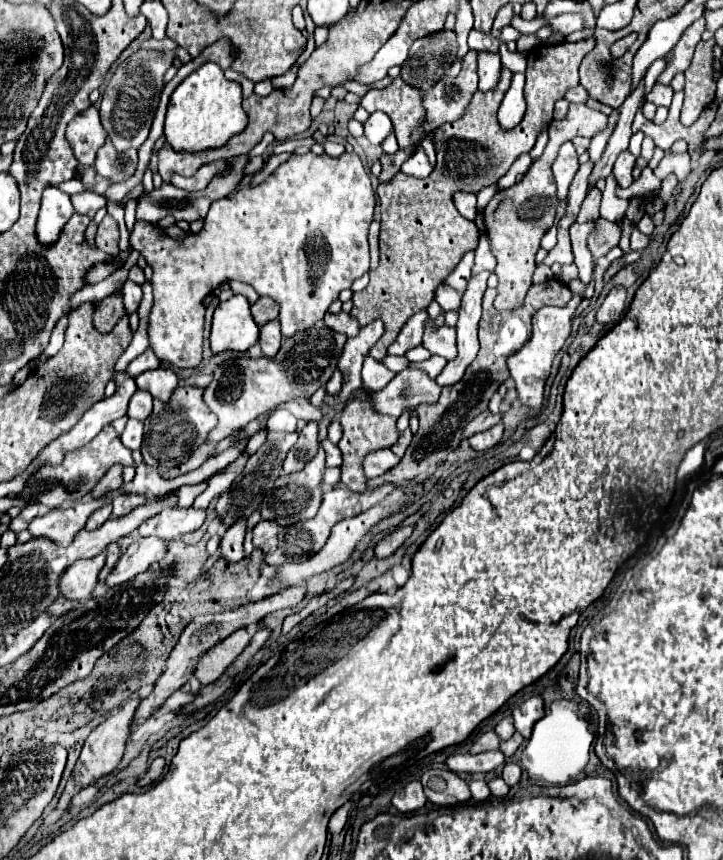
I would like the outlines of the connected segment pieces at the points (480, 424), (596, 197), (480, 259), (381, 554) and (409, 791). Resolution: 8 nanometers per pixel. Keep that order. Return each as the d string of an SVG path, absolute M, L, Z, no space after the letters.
M485 410L485 412L481 412L467 428L465 428L465 436L463 438L469 438L471 434L475 434L475 432L481 432L481 430L487 430L487 428L491 428L491 426L495 426L499 420L503 418L503 414L499 412L499 414L493 414L491 410Z
M596 187L590 189L587 198L581 204L581 212L577 216L577 222L585 222L585 220L599 220L599 202L601 202L601 192Z
M481 234L478 248L475 250L475 266L473 272L493 270L496 267L496 258L491 252L491 245L486 234Z
M399 526L395 532L387 534L383 540L377 542L377 546L375 546L375 556L377 556L377 558L387 558L387 556L391 556L391 554L411 536L411 532L413 532L411 526Z
M415 780L415 782L409 782L409 784L405 786L403 796L399 796L399 794L393 796L393 806L395 806L399 812L403 812L403 814L409 814L409 812L415 812L415 810L423 808L425 802L427 802L427 798L425 798L423 786L421 786L421 782L417 782L417 780Z

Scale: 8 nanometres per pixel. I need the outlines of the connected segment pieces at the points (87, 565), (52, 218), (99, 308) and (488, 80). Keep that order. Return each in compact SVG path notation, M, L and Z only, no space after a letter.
M105 552L97 554L91 560L79 560L77 564L71 564L61 574L61 580L59 580L61 594L67 600L89 598L91 592L93 592L93 588L95 588L95 584L99 582L97 576L99 576L103 564L105 564Z
M55 186L45 188L43 192L43 202L41 202L41 212L37 218L37 240L43 246L55 244L57 234L61 234L61 228L67 224L67 220L73 216L73 204L69 194L61 192Z
M111 294L111 296L107 296L107 298L103 298L101 302L95 304L93 324L99 328L101 334L107 334L107 332L113 330L117 320L121 320L123 316L125 316L125 308L123 308L121 296Z
M477 52L477 74L479 74L479 90L495 88L499 80L501 60L499 54L493 52Z

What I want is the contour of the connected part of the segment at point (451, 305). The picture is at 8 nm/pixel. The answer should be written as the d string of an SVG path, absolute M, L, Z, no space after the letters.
M443 283L436 290L435 300L445 312L458 311L461 304L461 295Z

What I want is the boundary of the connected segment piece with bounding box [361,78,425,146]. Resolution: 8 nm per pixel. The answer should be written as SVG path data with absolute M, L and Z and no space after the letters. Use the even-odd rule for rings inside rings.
M395 78L387 88L383 90L369 90L361 106L367 112L387 112L393 120L395 134L399 140L399 146L411 144L411 132L417 128L417 122L423 120L423 106L421 106L421 90L407 86L401 78Z

